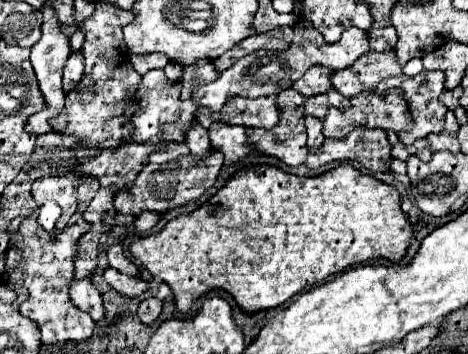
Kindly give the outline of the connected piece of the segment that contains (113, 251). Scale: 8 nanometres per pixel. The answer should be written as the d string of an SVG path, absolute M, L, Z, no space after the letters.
M117 244L117 246L111 246L109 252L107 252L107 256L109 256L109 266L113 266L115 270L119 270L119 272L123 272L123 274L129 274L129 276L139 276L137 264L133 264L133 262L125 256L125 252L123 252L123 248L121 248L119 244Z

